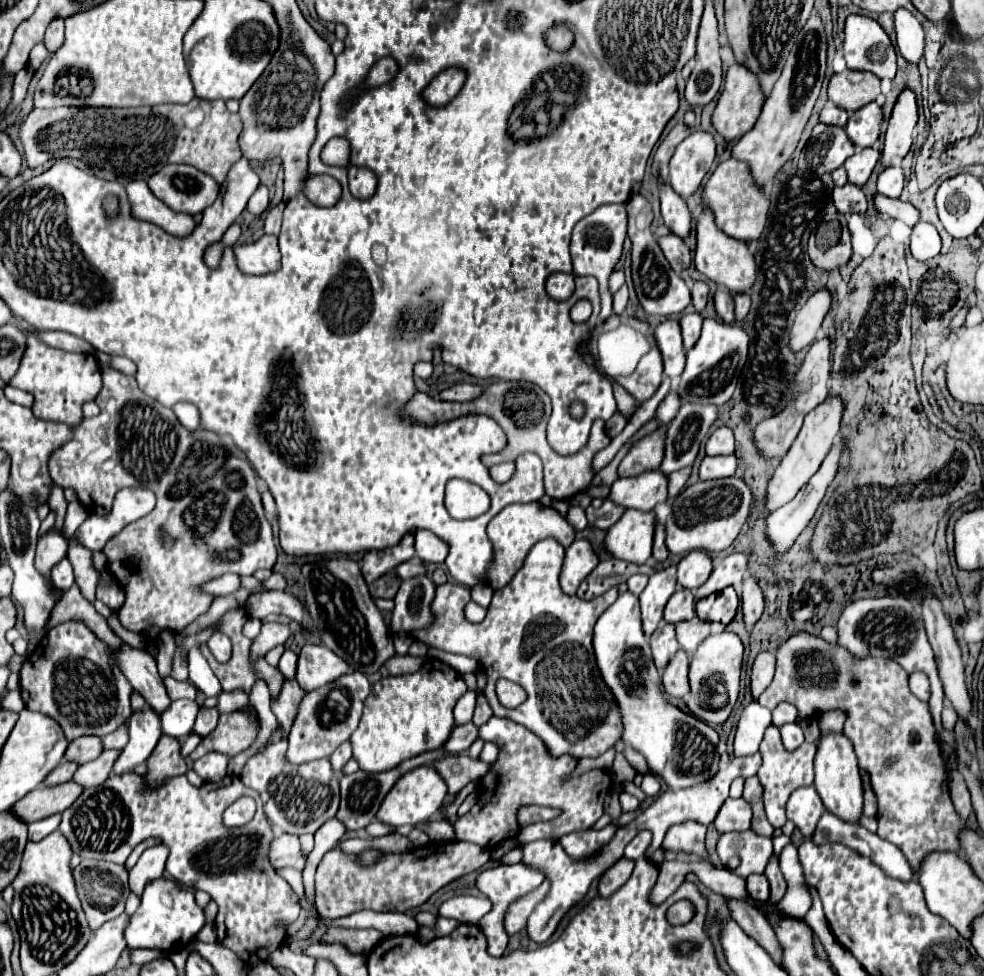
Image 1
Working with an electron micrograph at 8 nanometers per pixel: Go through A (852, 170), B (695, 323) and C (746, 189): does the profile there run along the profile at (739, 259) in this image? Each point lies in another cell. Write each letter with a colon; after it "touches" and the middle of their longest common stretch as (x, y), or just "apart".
A: apart
B: apart
C: touches (723, 231)

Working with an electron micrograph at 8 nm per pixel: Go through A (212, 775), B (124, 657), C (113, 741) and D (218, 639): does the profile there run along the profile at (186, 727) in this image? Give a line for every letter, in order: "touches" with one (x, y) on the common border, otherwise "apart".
A: apart
B: touches (167, 708)
C: apart
D: apart

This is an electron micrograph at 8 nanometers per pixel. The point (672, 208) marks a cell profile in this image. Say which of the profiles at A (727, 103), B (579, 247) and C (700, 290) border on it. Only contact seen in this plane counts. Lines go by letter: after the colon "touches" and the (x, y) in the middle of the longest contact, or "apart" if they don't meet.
A: apart
B: apart
C: apart

